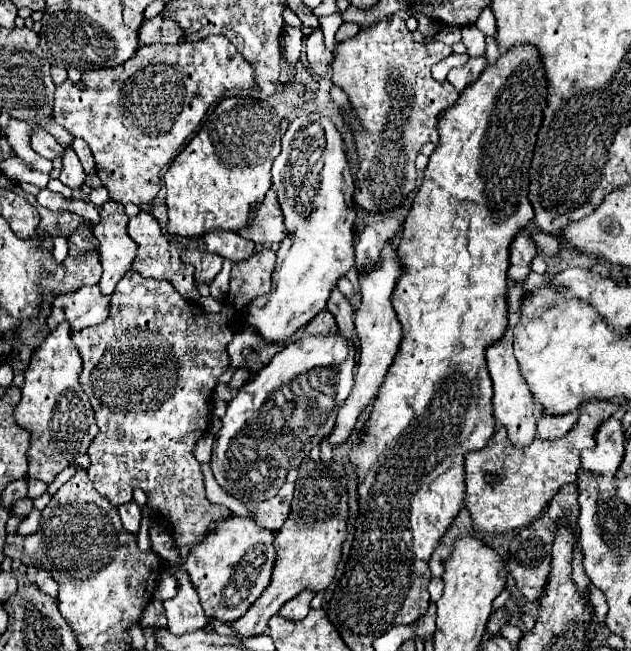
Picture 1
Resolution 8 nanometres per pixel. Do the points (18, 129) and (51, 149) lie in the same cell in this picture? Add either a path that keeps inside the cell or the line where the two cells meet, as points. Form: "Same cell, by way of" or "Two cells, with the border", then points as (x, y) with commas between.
Two cells, with the border (39, 127), (36, 127), (36, 130), (32, 131), (31, 146), (33, 147), (33, 150), (35, 150), (35, 152), (39, 154), (40, 157), (52, 161)

